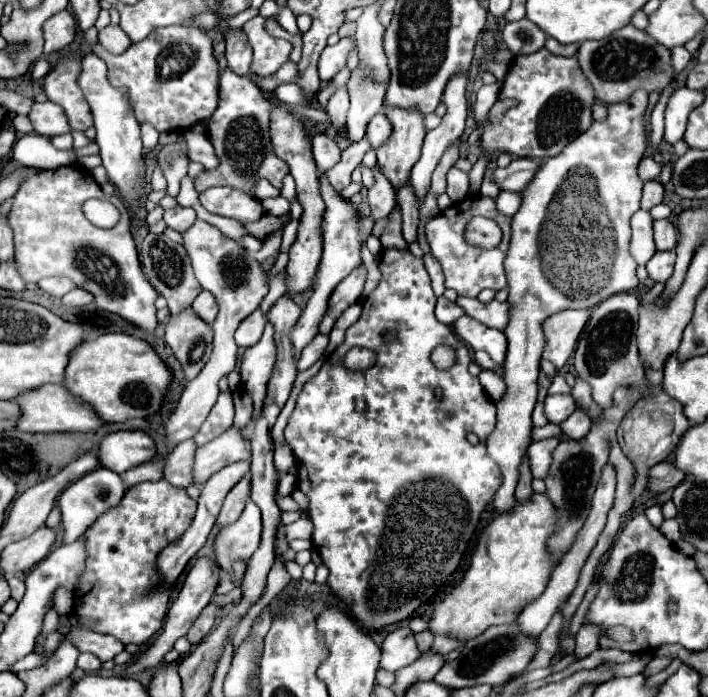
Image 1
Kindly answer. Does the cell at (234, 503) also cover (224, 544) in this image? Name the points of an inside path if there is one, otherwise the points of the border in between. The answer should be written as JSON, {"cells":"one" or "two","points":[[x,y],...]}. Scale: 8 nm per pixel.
{"cells":"two","points":[[220,529],[223,526],[236,522],[236,519],[239,519],[249,500]]}

